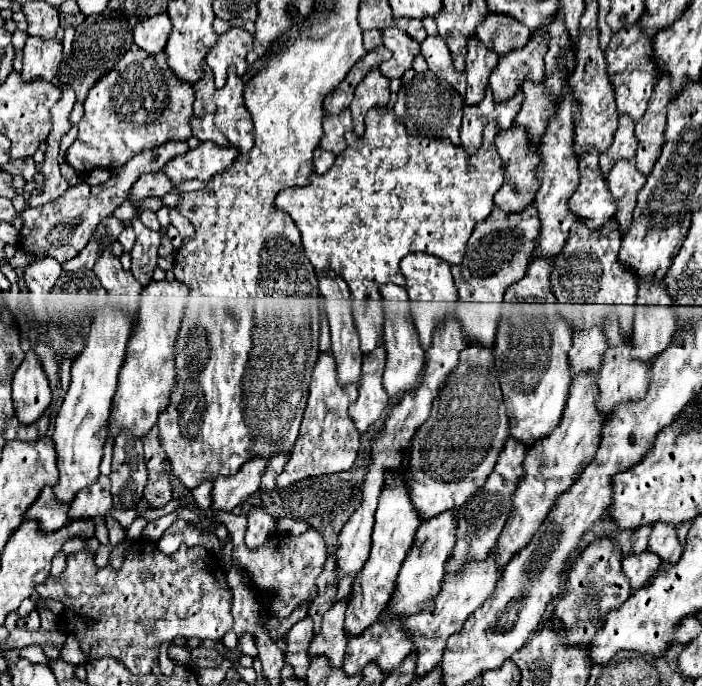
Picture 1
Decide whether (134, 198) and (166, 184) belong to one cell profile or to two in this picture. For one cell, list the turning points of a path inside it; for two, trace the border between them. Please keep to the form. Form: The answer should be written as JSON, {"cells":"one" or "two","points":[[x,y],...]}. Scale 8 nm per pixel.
{"cells":"one","points":[[151,183]]}

